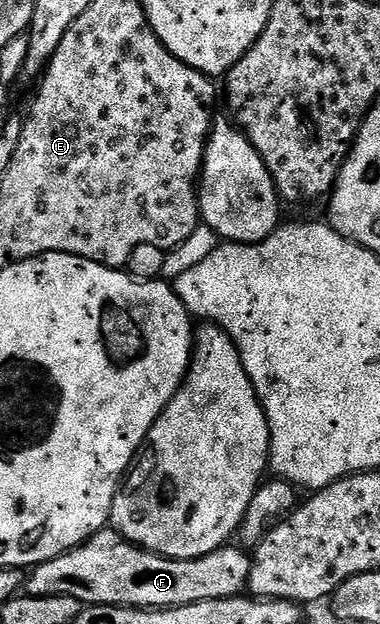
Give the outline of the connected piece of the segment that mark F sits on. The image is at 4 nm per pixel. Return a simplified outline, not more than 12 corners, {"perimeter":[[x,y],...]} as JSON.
{"perimeter":[[107,526],[29,569],[27,596],[167,608],[243,595],[251,553],[191,560]]}

